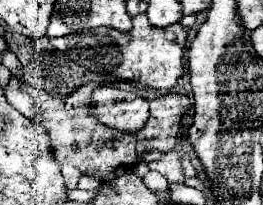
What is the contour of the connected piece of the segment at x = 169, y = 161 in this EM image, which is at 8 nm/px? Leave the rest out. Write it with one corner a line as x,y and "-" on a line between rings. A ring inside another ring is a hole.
168,151
162,155
162,159
148,163
150,169
160,171
170,183
184,183
186,175
182,171
182,155
178,151

